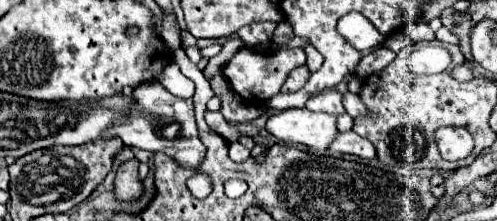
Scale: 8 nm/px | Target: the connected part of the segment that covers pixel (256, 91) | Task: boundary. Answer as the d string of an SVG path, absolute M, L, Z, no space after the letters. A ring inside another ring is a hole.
M241 48L229 60L229 64L223 68L223 76L229 80L233 92L239 94L241 98L245 98L247 102L265 102L267 98L275 96L281 90L289 72L301 64L305 64L303 48L283 48L283 50L275 50L271 54L257 52L251 48ZM257 98L265 98L265 100L257 100Z

